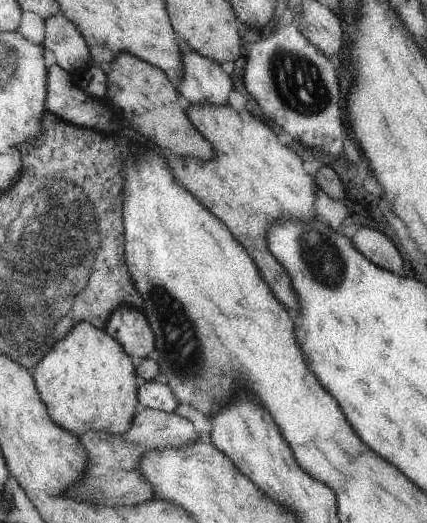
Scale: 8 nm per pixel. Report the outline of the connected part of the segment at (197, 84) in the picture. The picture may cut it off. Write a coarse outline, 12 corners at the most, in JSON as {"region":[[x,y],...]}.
{"region":[[182,46],[178,92],[190,104],[225,105],[232,79]]}

